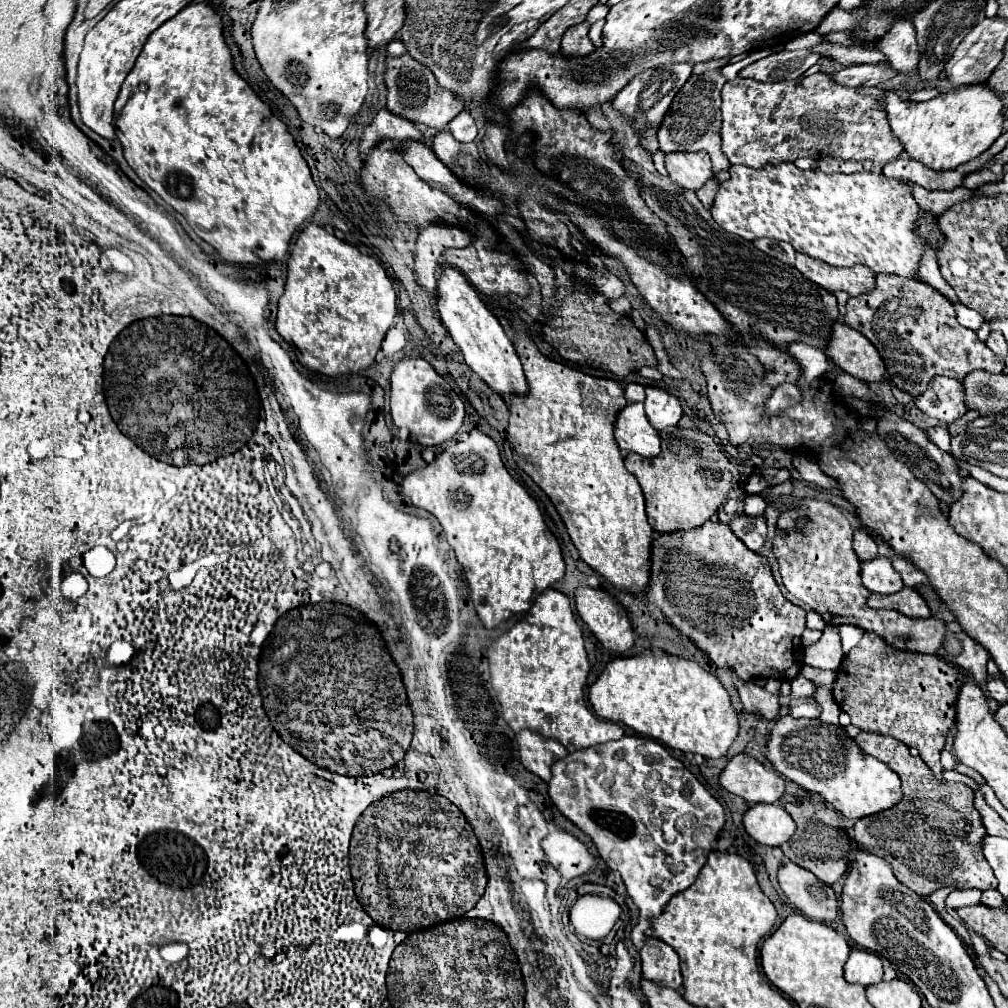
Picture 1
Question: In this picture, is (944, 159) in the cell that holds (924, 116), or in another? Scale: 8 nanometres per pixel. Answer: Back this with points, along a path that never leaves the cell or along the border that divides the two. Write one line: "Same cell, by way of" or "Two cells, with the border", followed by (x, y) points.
Same cell, by way of (929, 135), (939, 153)

